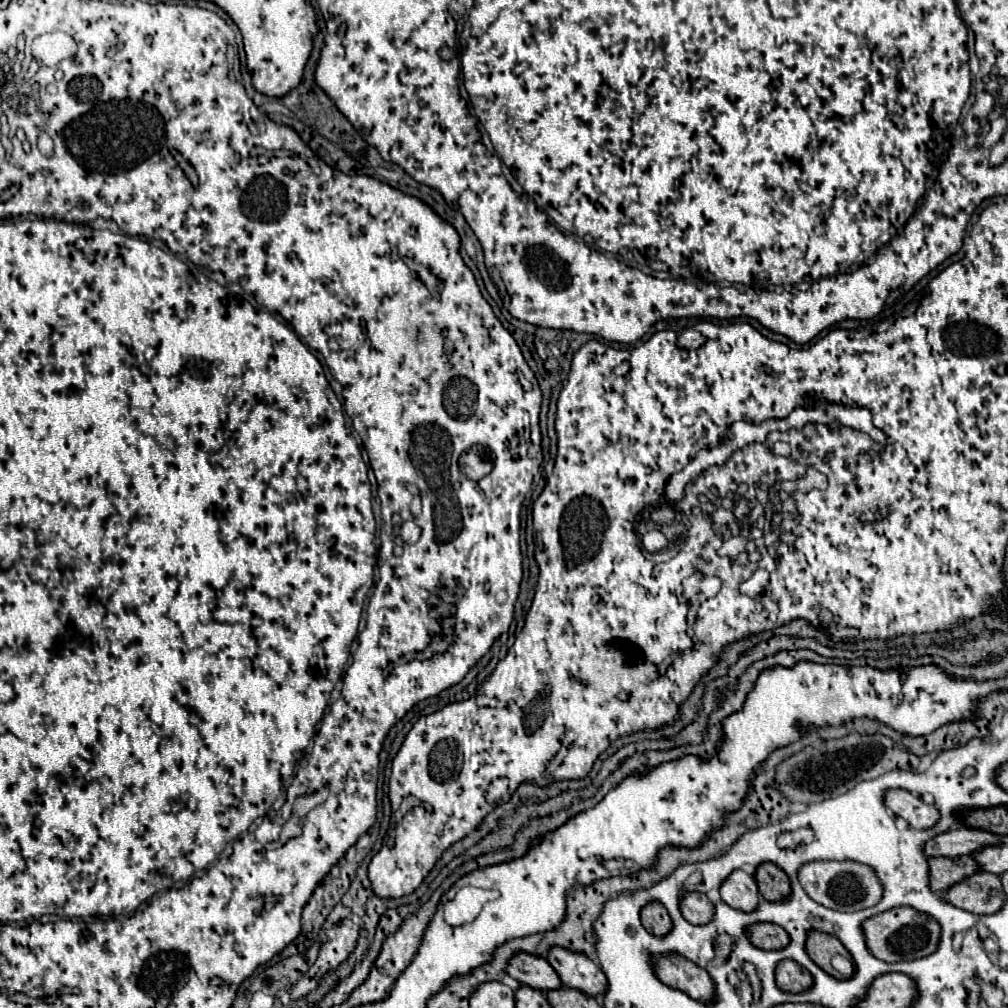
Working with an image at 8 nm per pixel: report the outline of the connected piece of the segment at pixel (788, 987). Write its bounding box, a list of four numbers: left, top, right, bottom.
[776,959,812,993]

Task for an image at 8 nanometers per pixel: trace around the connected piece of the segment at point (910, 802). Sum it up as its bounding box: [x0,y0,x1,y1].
[884,789,938,829]

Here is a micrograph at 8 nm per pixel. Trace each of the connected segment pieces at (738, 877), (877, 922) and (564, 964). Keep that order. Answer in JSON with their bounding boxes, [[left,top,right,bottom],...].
[[720,869,758,911],[862,907,940,963],[546,947,606,997]]

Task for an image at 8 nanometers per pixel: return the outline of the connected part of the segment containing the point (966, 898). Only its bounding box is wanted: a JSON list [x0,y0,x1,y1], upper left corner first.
[944,871,1006,913]

